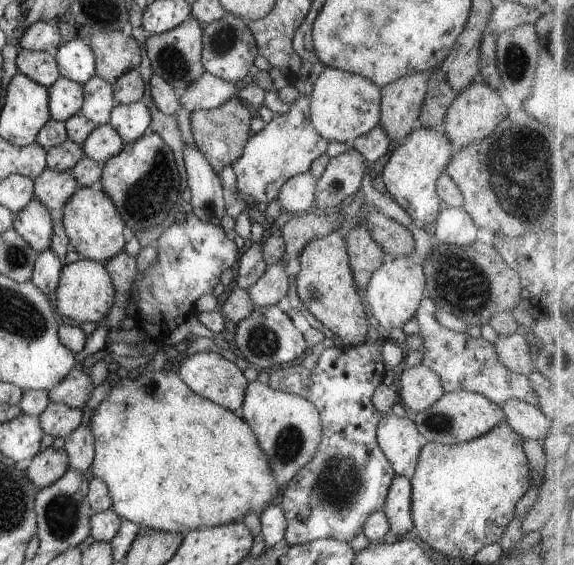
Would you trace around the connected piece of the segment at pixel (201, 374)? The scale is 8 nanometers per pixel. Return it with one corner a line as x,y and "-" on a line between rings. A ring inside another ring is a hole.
196,352
193,356
179,358
178,377
195,394
223,408
235,412
242,407
249,381
236,364
225,360
221,353

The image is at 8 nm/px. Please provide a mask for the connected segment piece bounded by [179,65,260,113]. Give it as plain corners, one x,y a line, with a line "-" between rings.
253,65
248,75
240,81
226,81
205,72
197,82
194,82
179,97
181,107
190,113
198,110
208,111
219,108
233,97
238,97
242,88
254,85
254,82
256,82
254,76
259,70
260,68

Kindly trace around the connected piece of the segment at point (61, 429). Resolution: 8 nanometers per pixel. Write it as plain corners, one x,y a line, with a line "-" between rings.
49,403
48,407
38,416
39,424
44,435
52,438
66,439
85,420
87,413
82,409
71,408
59,403

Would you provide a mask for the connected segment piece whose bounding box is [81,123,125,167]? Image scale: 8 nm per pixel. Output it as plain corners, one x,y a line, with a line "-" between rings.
107,123
106,125
98,126
85,139
81,148
87,158
94,160
100,167
103,167
110,158
120,154
124,146
125,144
118,132

